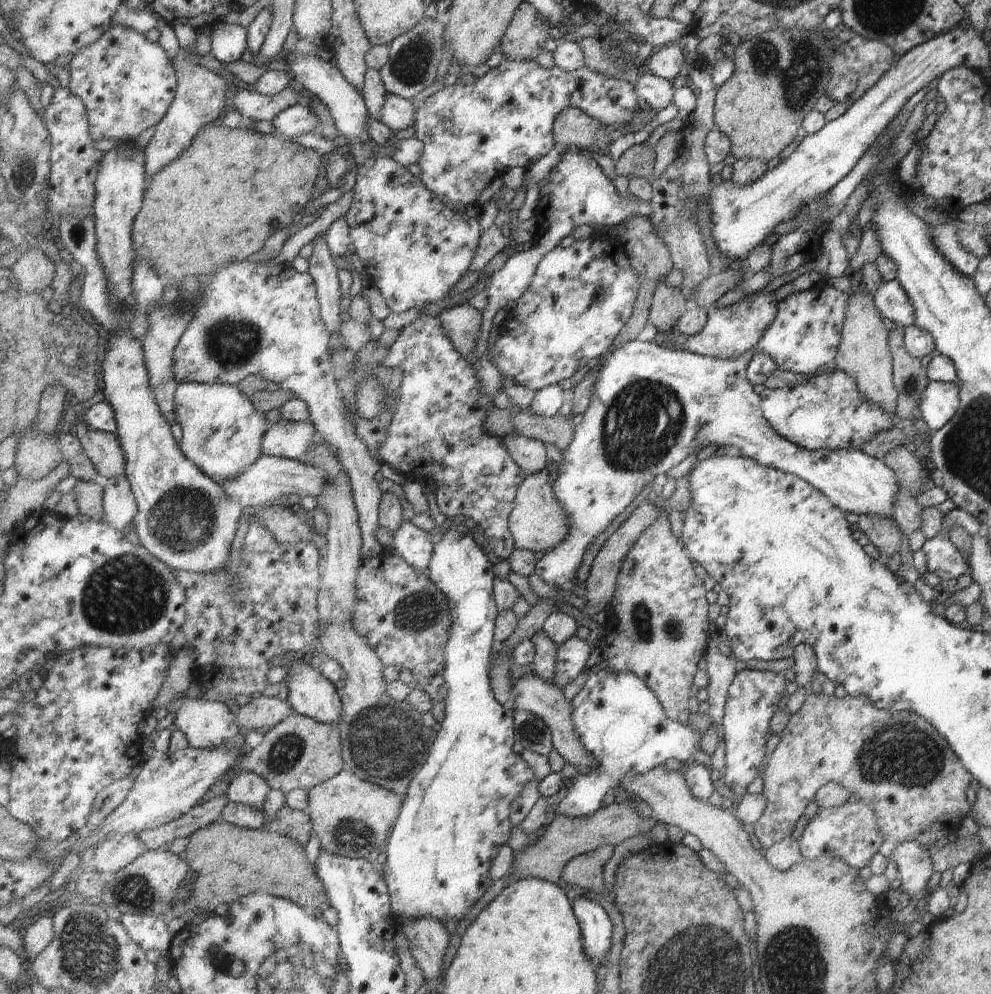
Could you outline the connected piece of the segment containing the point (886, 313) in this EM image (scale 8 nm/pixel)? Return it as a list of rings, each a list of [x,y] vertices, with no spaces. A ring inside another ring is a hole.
[[[896,280],[882,281],[877,292],[871,295],[871,300],[888,325],[909,327],[914,324],[913,306]]]

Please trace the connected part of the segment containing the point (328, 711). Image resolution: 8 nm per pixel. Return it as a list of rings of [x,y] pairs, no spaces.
[[[308,658],[297,660],[290,664],[291,672],[287,674],[286,686],[288,687],[287,699],[297,713],[315,718],[323,724],[333,724],[340,726],[341,716],[343,716],[342,696],[339,696],[338,689],[323,672],[319,672],[318,668],[314,668],[309,664]]]

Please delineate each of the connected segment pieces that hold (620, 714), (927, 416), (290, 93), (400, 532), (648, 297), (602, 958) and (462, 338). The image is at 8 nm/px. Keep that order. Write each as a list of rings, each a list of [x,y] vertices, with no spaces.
[[[605,668],[591,674],[572,704],[575,732],[587,752],[597,760],[597,766],[589,774],[578,772],[572,781],[567,781],[565,796],[554,809],[559,814],[571,818],[593,816],[603,808],[605,796],[613,788],[621,789],[629,774],[645,774],[671,758],[690,763],[699,748],[701,734],[695,732],[689,721],[682,724],[667,716],[658,696],[635,672],[613,672]]]
[[[929,381],[919,400],[919,414],[933,432],[939,430],[959,408],[958,390],[954,384]]]
[[[289,86],[275,96],[263,95],[253,90],[238,89],[234,96],[233,108],[243,119],[275,120],[287,108],[303,103],[305,92],[299,86]]]
[[[412,519],[403,520],[403,524],[394,533],[391,549],[405,558],[413,568],[421,572],[429,571],[434,543],[431,542],[429,532],[413,524]]]
[[[633,216],[633,218],[629,218],[629,220],[625,220],[625,233],[621,239],[625,243],[627,256],[631,259],[631,264],[639,275],[642,287],[640,288],[637,303],[635,304],[633,316],[629,318],[629,322],[625,324],[625,328],[621,330],[621,334],[615,338],[615,342],[611,344],[611,348],[609,348],[603,356],[607,356],[607,354],[613,352],[614,349],[625,346],[628,342],[637,340],[637,336],[641,334],[641,330],[647,326],[650,308],[657,286],[663,282],[663,278],[665,278],[665,276],[674,268],[669,246],[663,242],[660,234],[656,231],[654,224],[651,223],[651,219],[643,218],[643,216]]]
[[[577,896],[572,901],[575,916],[583,932],[583,946],[593,963],[604,964],[611,950],[613,938],[613,924],[605,908],[594,900],[584,896]]]
[[[459,305],[439,314],[439,320],[455,348],[465,357],[473,354],[483,316],[470,305]]]

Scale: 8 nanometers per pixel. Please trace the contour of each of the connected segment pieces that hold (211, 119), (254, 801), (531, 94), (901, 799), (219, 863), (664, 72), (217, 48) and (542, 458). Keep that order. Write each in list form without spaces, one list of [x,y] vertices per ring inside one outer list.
[[[181,50],[173,58],[178,76],[178,90],[174,103],[167,111],[165,118],[156,126],[156,131],[146,146],[147,182],[150,183],[162,168],[175,162],[177,158],[193,146],[193,140],[199,132],[209,125],[216,124],[227,108],[227,82],[224,73],[215,74],[199,64],[201,56],[196,50]]]
[[[241,771],[239,775],[229,781],[225,796],[229,802],[263,810],[271,789],[271,785],[263,776],[259,776],[255,772]]]
[[[505,60],[471,84],[456,82],[451,86],[440,86],[435,94],[424,100],[416,111],[415,126],[415,136],[425,144],[418,164],[419,177],[441,202],[456,208],[471,207],[481,198],[487,185],[503,176],[507,168],[521,166],[526,171],[555,148],[554,122],[561,112],[571,107],[582,109],[603,125],[619,130],[631,126],[636,111],[642,106],[643,100],[629,81],[605,77],[587,66],[567,72],[559,66],[545,68],[538,60]]]
[[[809,691],[801,707],[780,732],[774,750],[766,755],[760,777],[763,781],[760,794],[765,800],[765,808],[753,823],[753,832],[762,850],[789,837],[815,793],[827,782],[835,782],[865,806],[873,808],[875,828],[883,841],[894,844],[914,841],[930,852],[937,840],[954,835],[968,814],[965,790],[974,784],[971,774],[963,768],[947,741],[918,714],[875,708],[867,696],[836,698]]]
[[[227,822],[215,823],[190,836],[186,861],[197,872],[193,905],[215,912],[219,904],[233,904],[255,893],[281,897],[309,910],[330,904],[316,868],[309,863],[301,844],[275,831],[244,829]]]
[[[681,42],[660,47],[650,57],[648,69],[654,75],[672,81],[684,74],[686,50]]]
[[[219,24],[211,36],[211,52],[223,65],[241,60],[249,47],[248,29],[241,25]]]
[[[507,436],[502,438],[503,444],[507,446],[513,460],[526,472],[527,475],[537,474],[545,470],[547,454],[545,443],[529,437]]]

